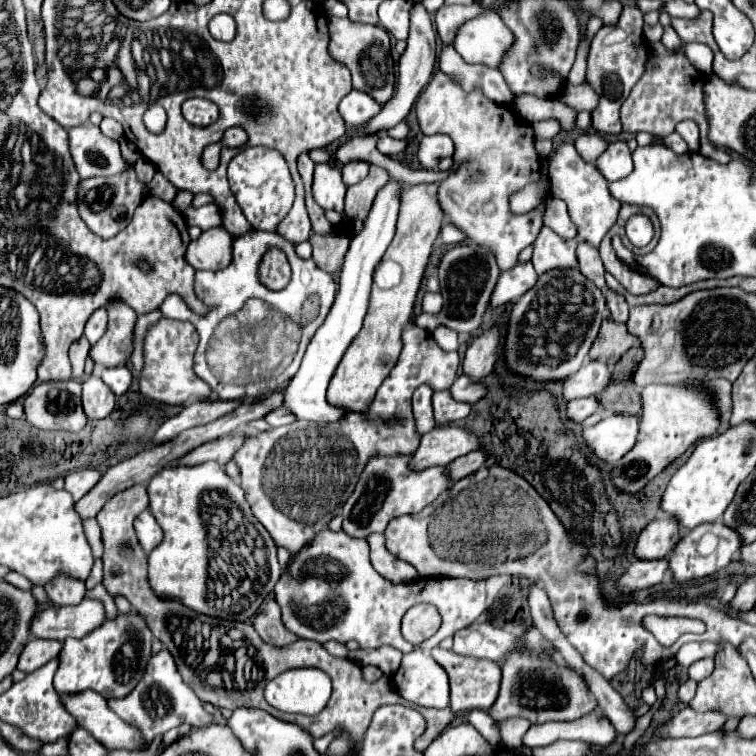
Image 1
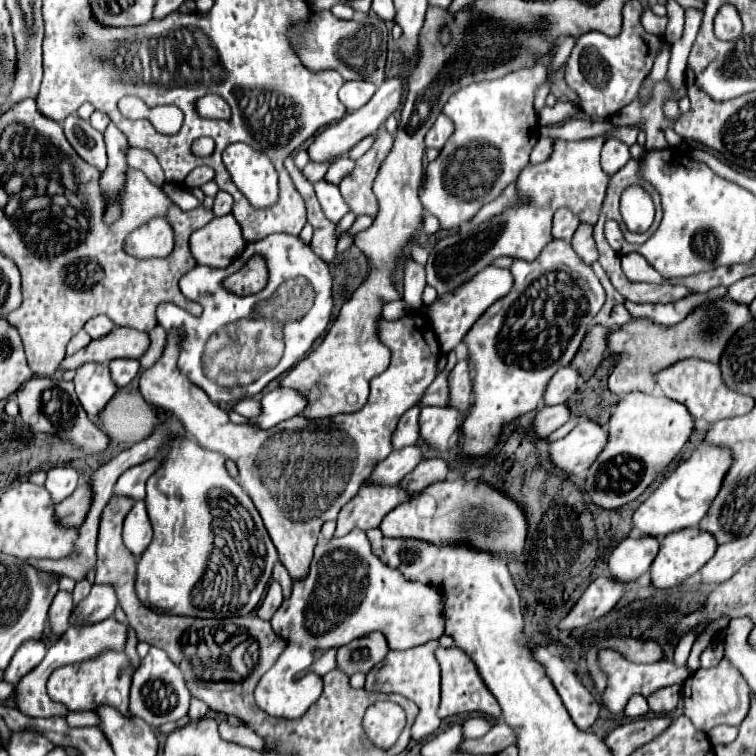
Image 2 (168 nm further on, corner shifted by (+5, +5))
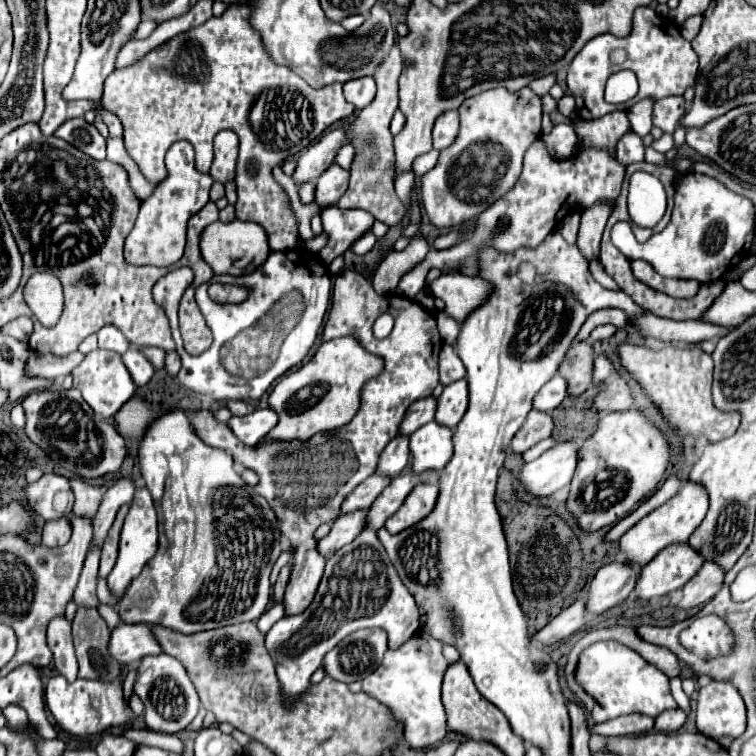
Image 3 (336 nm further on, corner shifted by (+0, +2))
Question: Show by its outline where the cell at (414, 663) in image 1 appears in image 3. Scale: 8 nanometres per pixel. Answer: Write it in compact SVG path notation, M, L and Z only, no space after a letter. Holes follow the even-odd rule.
M419 630L417 638L409 638L397 650L387 650L379 668L361 682L363 692L377 698L393 712L397 720L403 722L405 738L409 744L415 744L415 748L431 748L449 732L447 716L441 702L441 682L443 674L447 672L447 662L441 648L443 644L439 640Z

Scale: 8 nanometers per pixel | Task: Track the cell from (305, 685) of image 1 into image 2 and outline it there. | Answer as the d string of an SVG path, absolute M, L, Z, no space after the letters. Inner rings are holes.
M354 529L344 537L332 537L328 541L320 541L314 549L314 559L310 563L310 571L306 579L298 579L298 583L292 583L290 597L282 601L282 605L278 607L278 611L270 621L272 629L284 639L290 639L292 643L286 647L286 651L280 655L274 667L256 685L254 697L258 707L274 717L286 717L286 719L302 717L318 701L324 687L322 677L310 669L314 661L314 647L322 647L322 649L342 647L344 643L350 643L352 639L368 635L372 631L384 633L390 649L408 649L408 647L424 645L432 639L442 637L444 633L446 627L444 601L446 601L446 593L442 589L418 581L408 581L402 577L400 571L386 567L372 553L366 533L360 529Z

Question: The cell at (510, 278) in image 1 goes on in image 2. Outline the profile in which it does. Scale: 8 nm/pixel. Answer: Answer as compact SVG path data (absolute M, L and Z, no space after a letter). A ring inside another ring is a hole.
M486 267L484 271L480 271L478 275L474 275L468 283L464 283L460 289L456 289L450 295L444 295L442 299L438 299L432 307L430 307L430 321L434 325L434 333L438 337L438 343L442 347L444 353L450 353L470 331L470 327L484 315L484 311L494 305L498 299L502 299L504 295L510 293L510 289L514 287L514 277L510 275L508 269L500 269L500 267Z

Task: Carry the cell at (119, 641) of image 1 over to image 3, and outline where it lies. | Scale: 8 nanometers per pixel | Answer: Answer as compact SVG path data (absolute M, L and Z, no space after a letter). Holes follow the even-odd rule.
M53 676L47 684L45 700L55 722L71 736L93 736L93 734L101 734L109 728L123 726L135 720L135 714L123 702L123 688L119 680L115 682L97 682L97 680L67 682L63 676Z

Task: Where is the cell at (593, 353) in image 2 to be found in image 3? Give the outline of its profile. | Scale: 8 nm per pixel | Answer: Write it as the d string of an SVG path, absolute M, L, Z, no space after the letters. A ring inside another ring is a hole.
M575 342L567 350L565 360L559 366L559 374L567 380L567 394L583 394L593 380L593 348L591 342Z

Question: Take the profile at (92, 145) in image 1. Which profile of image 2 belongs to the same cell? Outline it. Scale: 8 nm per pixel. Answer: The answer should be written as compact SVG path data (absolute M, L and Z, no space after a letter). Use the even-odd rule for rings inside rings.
M70 115L66 121L62 121L64 135L68 143L74 147L74 151L90 165L98 167L100 171L106 169L106 145L104 135L96 131L88 121L80 119L78 115Z

